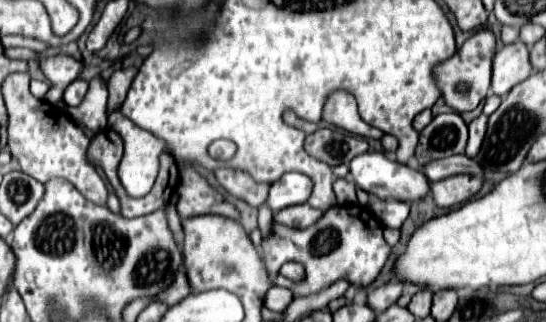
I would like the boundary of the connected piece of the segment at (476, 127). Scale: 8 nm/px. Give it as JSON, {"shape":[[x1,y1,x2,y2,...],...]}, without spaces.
{"shape":[[481,114,481,116,477,116,471,124,469,124,469,144,467,144,467,156,477,156,477,152,479,152,479,148,481,148,481,144,483,144,483,138,485,138,485,132,483,130,487,130,487,116,485,114]]}

